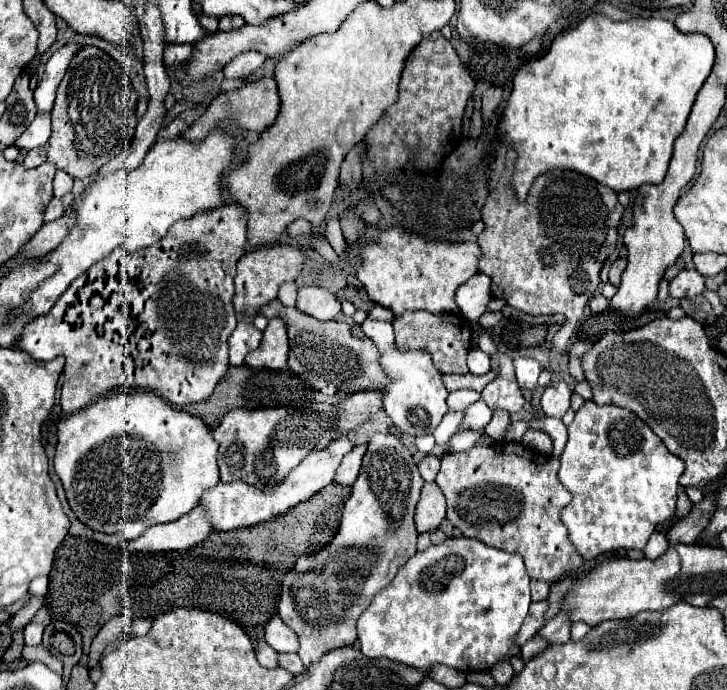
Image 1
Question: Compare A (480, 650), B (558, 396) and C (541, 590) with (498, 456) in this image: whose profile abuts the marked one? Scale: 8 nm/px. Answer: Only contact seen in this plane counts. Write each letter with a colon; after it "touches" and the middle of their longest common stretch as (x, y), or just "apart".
A: touches (500, 550)
B: apart
C: touches (540, 580)

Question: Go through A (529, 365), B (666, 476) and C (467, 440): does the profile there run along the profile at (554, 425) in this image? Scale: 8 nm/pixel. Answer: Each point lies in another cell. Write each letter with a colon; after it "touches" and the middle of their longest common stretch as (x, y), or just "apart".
A: apart
B: touches (565, 442)
C: apart

